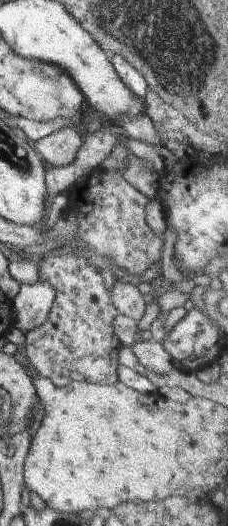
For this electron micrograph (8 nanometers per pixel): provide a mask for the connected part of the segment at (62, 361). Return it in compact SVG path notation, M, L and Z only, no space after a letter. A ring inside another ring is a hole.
M59 251L43 255L38 264L37 281L46 281L54 289L55 297L46 321L24 333L22 346L28 363L55 387L64 387L72 381L92 384L117 382L117 353L122 345L111 325L117 312L98 270L88 265L85 256Z

